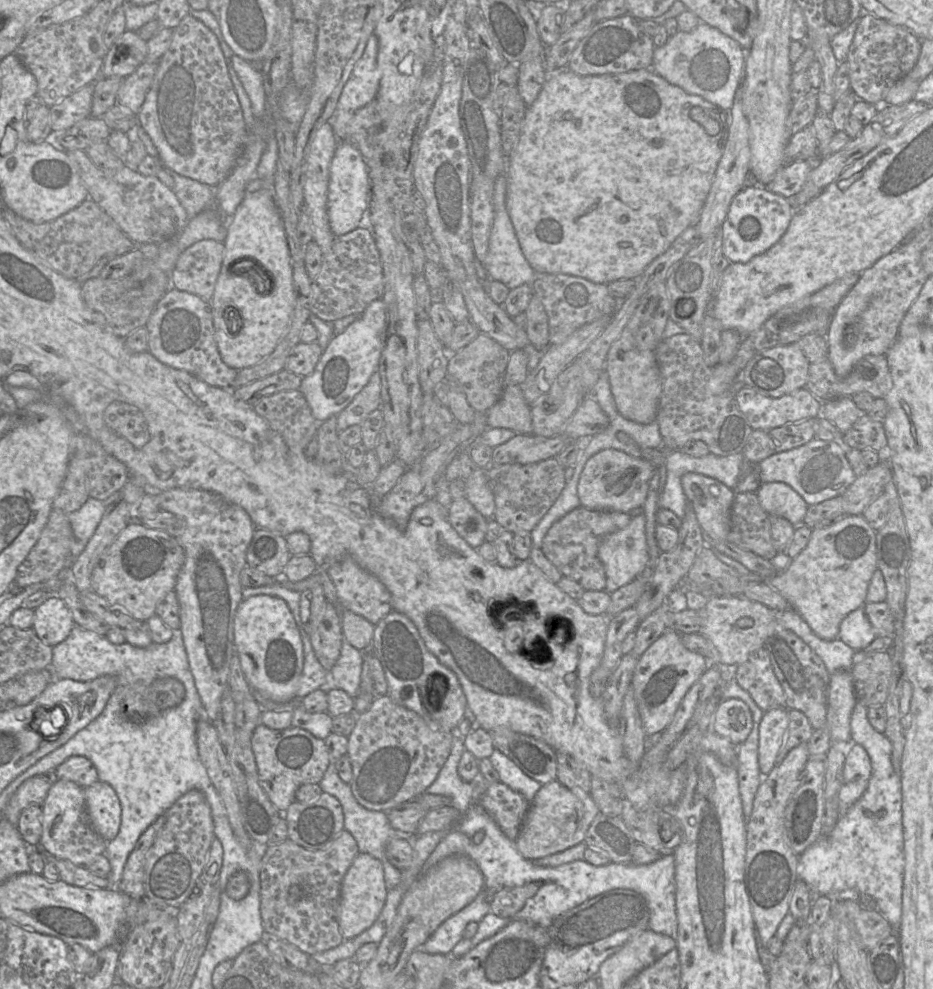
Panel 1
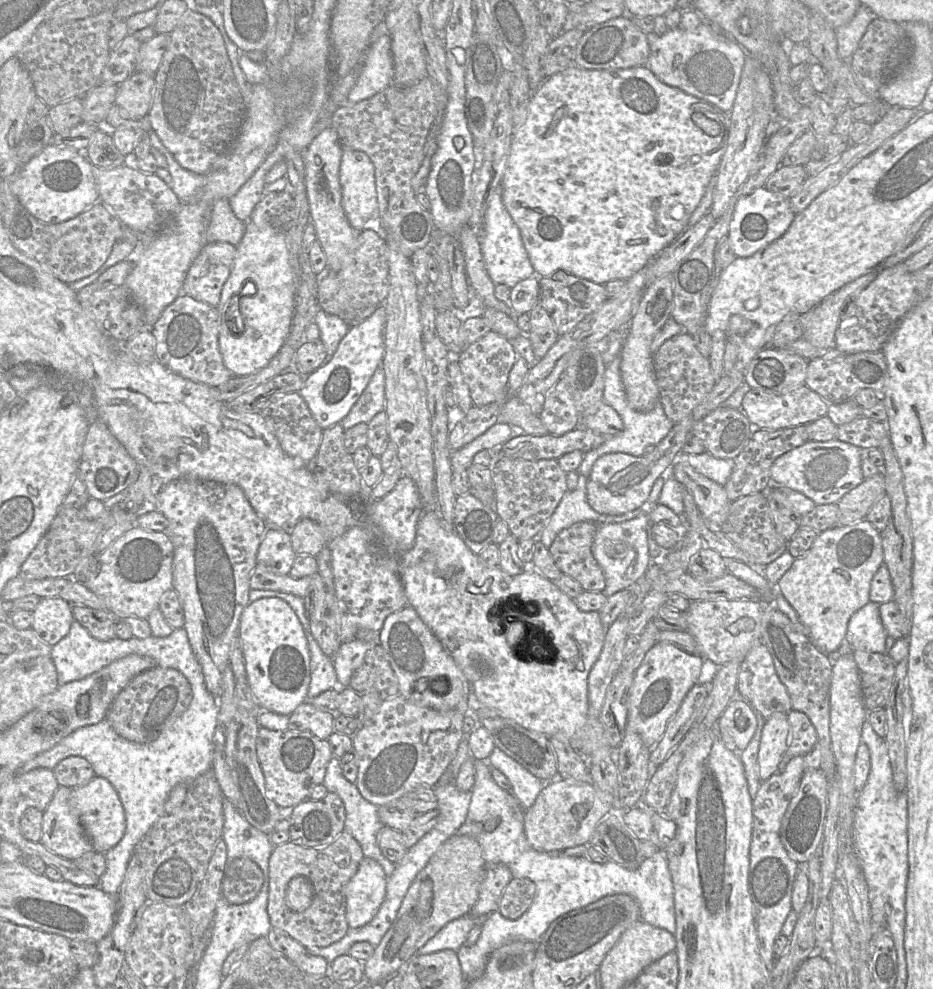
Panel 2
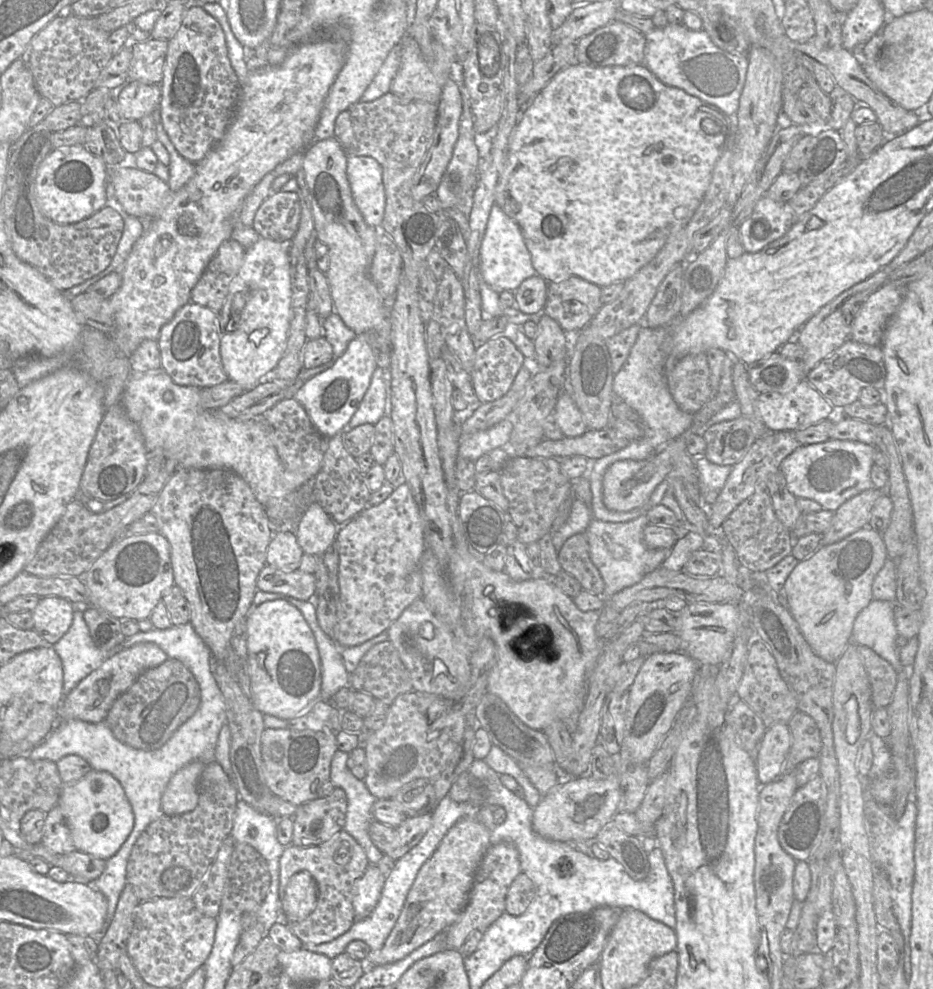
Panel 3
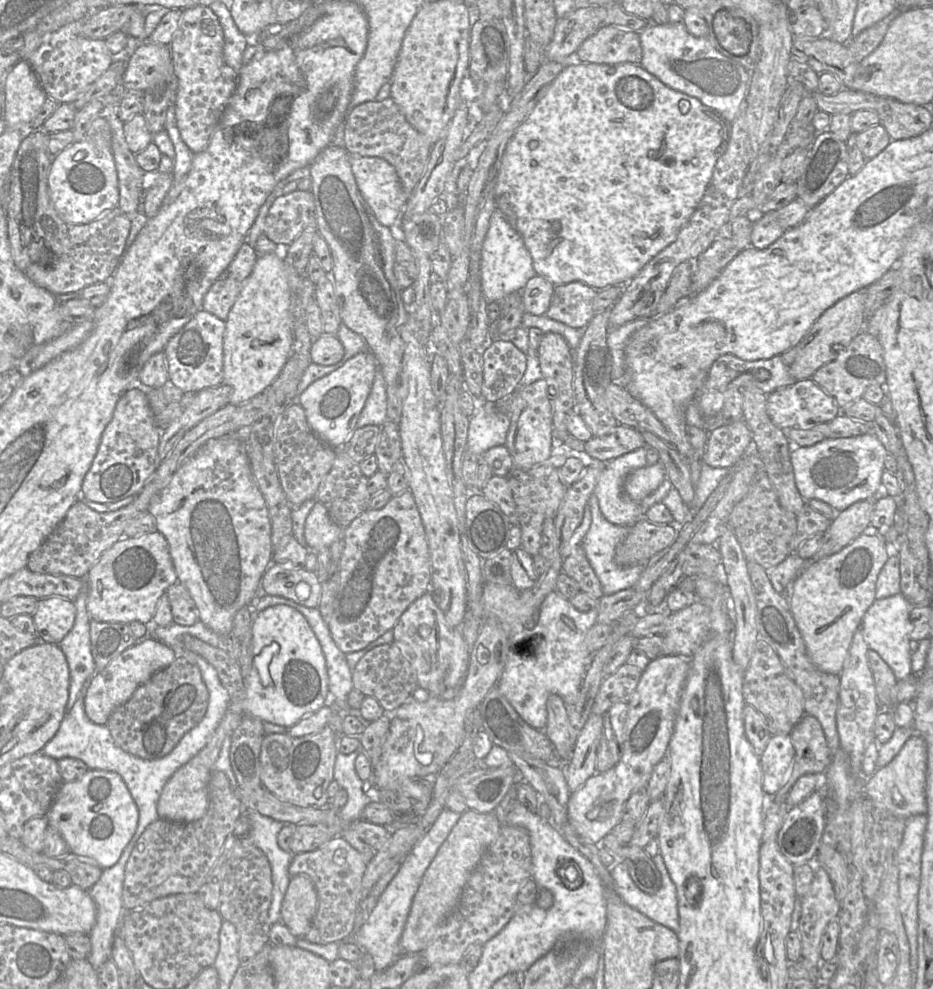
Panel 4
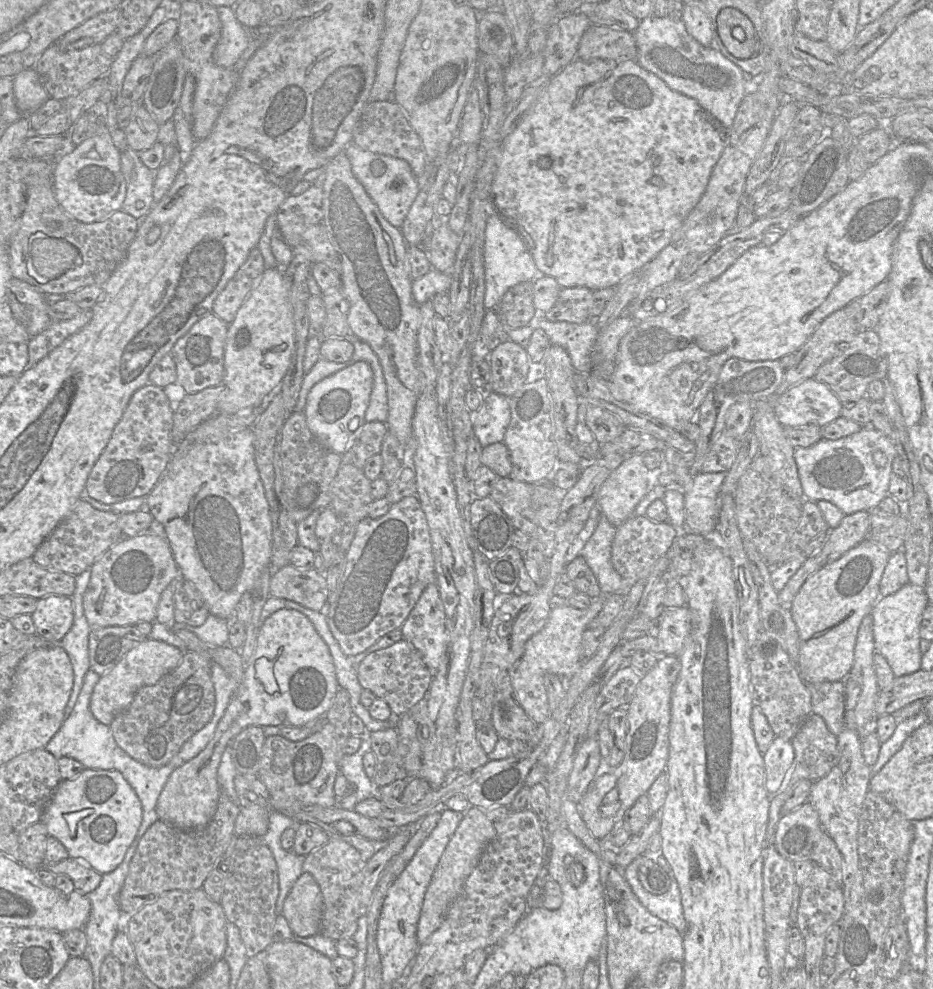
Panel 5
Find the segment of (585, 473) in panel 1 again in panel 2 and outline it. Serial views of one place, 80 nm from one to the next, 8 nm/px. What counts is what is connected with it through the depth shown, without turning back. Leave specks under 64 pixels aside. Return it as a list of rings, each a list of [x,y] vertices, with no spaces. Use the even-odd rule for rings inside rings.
[[[740,359],[730,372],[717,381],[709,395],[681,422],[675,424],[667,436],[648,455],[632,456],[625,453],[609,453],[599,457],[587,479],[587,500],[600,514],[622,515],[643,506],[652,490],[654,482],[673,467],[675,456],[683,451],[683,446],[692,435],[694,426],[709,413],[720,407],[729,396],[744,383],[747,366]]]

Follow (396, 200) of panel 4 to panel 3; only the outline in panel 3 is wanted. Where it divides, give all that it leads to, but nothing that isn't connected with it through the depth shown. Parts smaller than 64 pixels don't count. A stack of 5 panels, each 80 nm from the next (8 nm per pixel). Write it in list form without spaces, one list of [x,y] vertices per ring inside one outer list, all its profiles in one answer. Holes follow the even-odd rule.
[[[348,155],[346,173],[365,222],[372,227],[382,225],[386,204],[382,166],[370,156]]]

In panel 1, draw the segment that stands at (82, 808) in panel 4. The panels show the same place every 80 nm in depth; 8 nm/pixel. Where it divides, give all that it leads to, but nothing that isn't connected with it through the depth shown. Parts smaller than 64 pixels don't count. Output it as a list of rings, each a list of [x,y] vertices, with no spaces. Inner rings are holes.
[[[98,780],[84,788],[88,815],[94,830],[106,841],[113,840],[121,825],[121,803],[114,788]]]

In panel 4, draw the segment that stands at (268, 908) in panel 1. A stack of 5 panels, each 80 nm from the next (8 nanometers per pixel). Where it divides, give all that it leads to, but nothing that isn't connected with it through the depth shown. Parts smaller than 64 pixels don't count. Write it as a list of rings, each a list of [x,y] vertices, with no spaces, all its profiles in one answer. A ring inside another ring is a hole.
[[[342,835],[334,836],[318,849],[293,855],[289,866],[290,876],[307,873],[314,883],[318,896],[317,910],[304,939],[323,945],[350,938],[354,932],[354,921],[359,910],[358,899],[361,895],[362,878],[366,866],[367,863],[361,853]]]

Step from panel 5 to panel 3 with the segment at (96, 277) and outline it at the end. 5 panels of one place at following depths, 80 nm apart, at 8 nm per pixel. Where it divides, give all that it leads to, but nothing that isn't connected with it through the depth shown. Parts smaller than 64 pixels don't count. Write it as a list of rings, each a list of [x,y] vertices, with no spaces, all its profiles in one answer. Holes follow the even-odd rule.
[[[40,122],[29,127],[11,144],[3,193],[3,219],[16,256],[39,270],[54,287],[64,291],[107,268],[121,239],[124,219],[107,205],[73,224],[58,224],[41,212],[34,181],[40,163],[52,150],[51,134],[45,123]]]

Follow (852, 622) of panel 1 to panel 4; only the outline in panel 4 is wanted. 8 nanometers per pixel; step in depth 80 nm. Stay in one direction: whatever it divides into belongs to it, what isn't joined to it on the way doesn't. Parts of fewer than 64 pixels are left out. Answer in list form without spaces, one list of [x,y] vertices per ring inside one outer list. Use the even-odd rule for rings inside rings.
[[[899,593],[883,599],[876,599],[865,613],[860,628],[868,647],[876,651],[889,665],[897,680],[903,680],[912,675],[910,633],[913,625],[910,621],[910,611],[917,606],[909,603]]]

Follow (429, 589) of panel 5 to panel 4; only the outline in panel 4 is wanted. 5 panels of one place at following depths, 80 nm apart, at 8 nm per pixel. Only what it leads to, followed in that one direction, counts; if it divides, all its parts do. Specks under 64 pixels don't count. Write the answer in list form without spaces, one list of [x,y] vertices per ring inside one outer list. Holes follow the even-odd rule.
[[[431,590],[415,600],[392,629],[394,641],[416,671],[421,690],[438,696],[443,691],[458,690],[469,665],[469,647],[459,627],[447,623]]]

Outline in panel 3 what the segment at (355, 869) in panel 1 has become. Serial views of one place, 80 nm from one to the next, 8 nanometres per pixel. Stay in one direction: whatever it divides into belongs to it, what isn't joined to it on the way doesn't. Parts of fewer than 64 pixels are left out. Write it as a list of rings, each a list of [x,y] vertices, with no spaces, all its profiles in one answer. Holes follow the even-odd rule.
[[[370,864],[352,889],[355,921],[369,916],[377,905],[386,881],[387,872]]]

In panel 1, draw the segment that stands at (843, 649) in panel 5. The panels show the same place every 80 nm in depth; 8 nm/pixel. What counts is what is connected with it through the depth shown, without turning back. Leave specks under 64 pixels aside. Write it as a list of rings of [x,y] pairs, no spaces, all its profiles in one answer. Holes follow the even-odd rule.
[[[847,515],[829,526],[812,529],[807,546],[791,560],[788,567],[764,580],[788,601],[819,638],[835,640],[842,620],[866,603],[868,586],[876,569],[876,531],[862,515]]]

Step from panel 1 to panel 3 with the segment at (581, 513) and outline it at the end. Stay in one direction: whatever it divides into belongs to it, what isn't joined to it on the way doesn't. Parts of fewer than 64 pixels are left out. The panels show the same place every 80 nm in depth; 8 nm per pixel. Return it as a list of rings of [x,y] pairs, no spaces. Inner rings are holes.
[[[584,533],[569,537],[557,555],[562,570],[572,575],[583,590],[602,596],[604,581],[591,561],[588,541]]]

